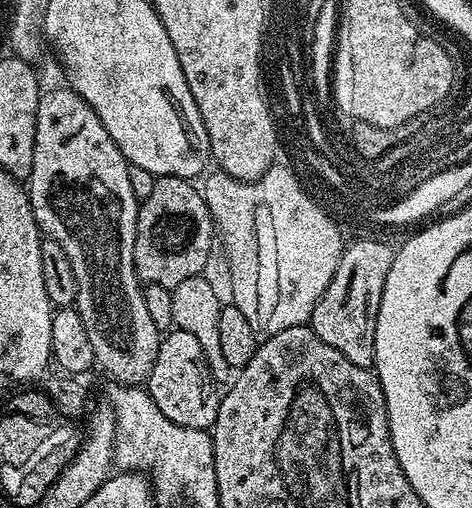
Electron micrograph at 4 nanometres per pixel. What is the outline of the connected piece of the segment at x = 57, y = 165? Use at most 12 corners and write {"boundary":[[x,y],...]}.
{"boundary":[[45,89],[26,189],[74,268],[96,366],[147,379],[162,331],[134,264],[126,156]]}

